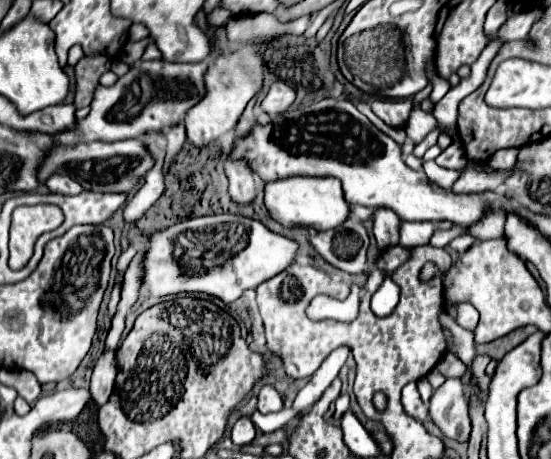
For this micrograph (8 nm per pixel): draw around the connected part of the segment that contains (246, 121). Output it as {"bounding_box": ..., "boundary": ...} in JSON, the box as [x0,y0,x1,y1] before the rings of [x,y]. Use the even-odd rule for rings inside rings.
{"bounding_box":[234,102,256,138],"boundary":[[[250,102],[250,104],[246,106],[242,118],[238,120],[238,126],[234,128],[234,136],[236,136],[236,138],[238,138],[238,136],[244,136],[246,132],[250,132],[250,128],[256,124],[256,122],[254,122],[254,116],[252,116],[252,108],[254,108],[254,102]]]}

